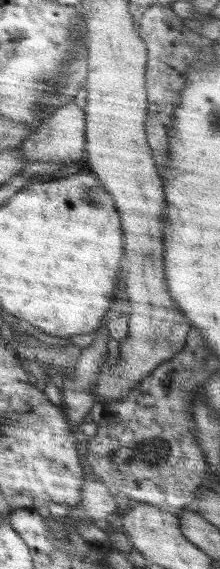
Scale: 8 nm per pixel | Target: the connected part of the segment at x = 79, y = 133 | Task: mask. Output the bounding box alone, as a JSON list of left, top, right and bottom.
[21,100,86,164]

